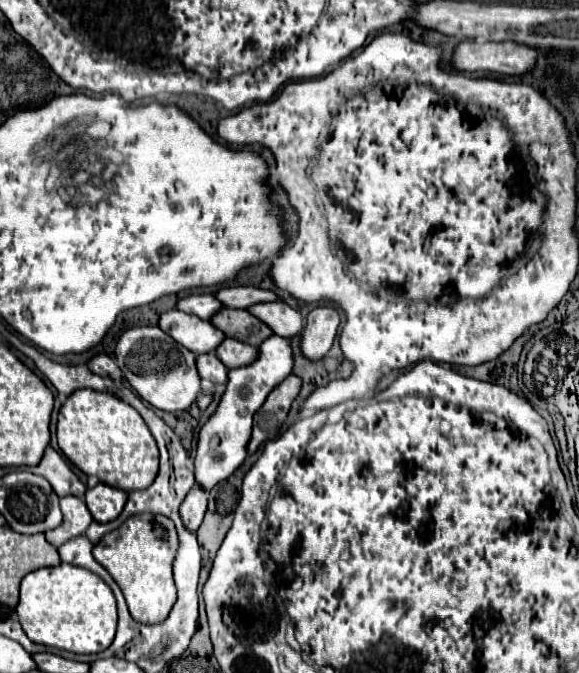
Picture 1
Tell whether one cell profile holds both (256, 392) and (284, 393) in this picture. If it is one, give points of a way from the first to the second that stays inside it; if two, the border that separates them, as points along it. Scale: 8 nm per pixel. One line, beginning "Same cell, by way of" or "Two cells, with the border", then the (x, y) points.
Two cells, with the border (247, 455), (247, 446), (250, 442), (253, 418), (256, 411), (266, 402), (268, 395), (291, 374)

